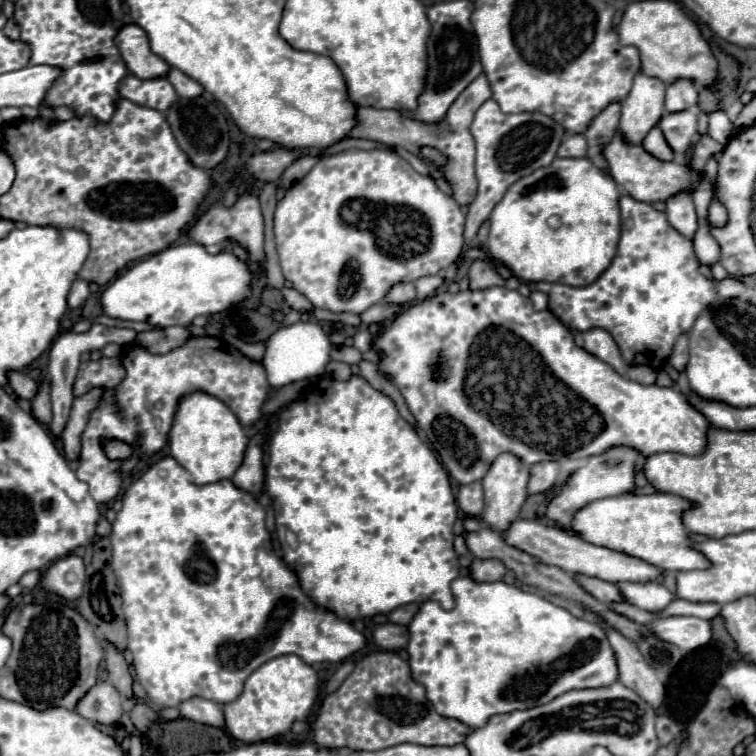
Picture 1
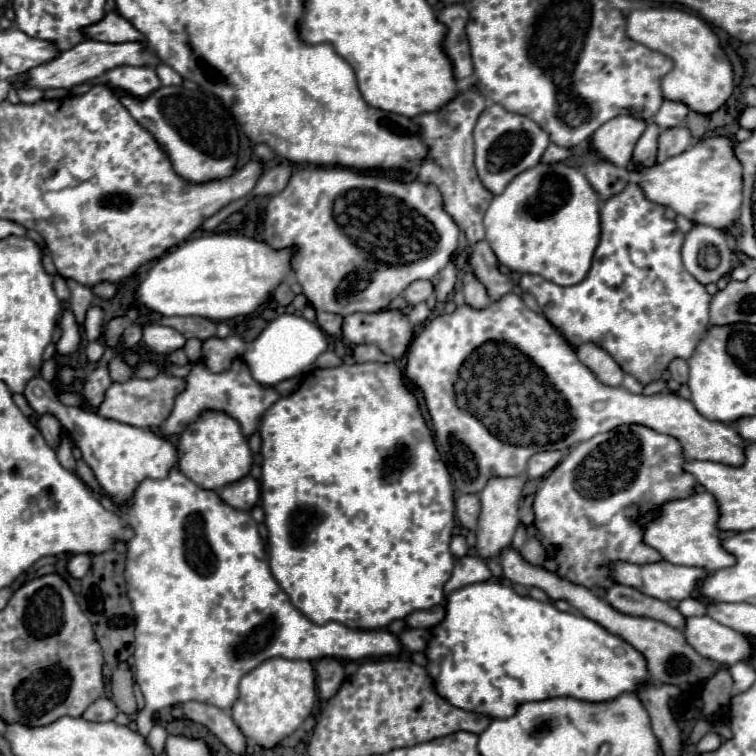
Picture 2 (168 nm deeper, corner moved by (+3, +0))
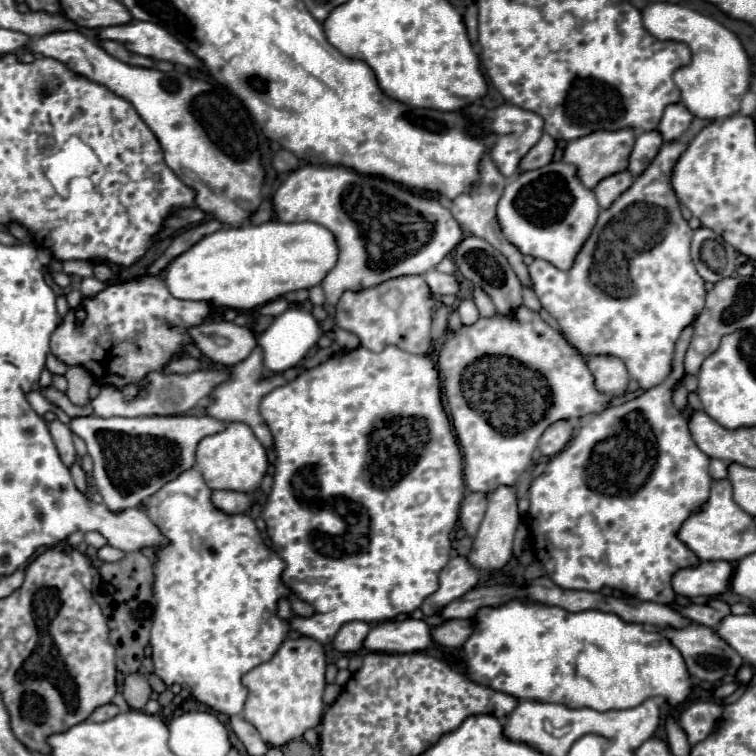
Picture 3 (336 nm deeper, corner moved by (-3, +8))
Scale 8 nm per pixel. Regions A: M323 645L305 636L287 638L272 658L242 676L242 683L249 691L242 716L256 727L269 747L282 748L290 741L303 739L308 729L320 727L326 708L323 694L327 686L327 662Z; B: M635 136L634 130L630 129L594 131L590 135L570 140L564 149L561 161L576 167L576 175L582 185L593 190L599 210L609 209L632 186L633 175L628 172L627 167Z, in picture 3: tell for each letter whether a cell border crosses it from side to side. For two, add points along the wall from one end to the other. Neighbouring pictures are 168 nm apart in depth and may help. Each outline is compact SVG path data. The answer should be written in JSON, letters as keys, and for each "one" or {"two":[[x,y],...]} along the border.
{"A":"one","B":{"two":[[627,170],[606,176],[592,189]]}}

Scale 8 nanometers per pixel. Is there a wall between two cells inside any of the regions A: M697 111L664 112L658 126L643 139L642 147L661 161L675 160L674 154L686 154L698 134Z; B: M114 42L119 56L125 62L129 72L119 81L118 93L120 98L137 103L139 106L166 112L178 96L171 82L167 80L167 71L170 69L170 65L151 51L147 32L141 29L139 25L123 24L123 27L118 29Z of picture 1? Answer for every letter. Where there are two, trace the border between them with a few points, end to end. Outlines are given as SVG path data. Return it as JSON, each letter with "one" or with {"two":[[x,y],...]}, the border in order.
{"A":{"two":[[658,125],[664,139],[674,153]]},"B":{"two":[[129,73],[143,79],[166,76]]}}

